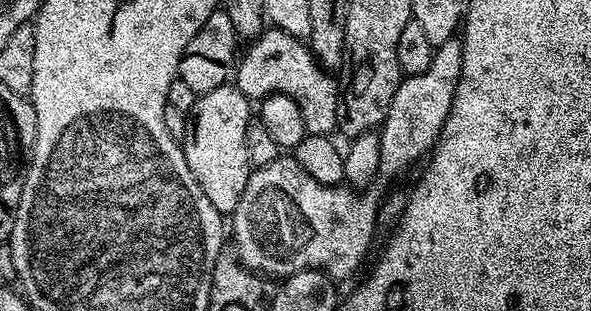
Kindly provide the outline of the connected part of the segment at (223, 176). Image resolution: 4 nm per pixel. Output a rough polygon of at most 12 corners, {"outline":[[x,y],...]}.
{"outline":[[225,83],[191,107],[185,162],[221,214],[253,171],[252,101]]}

